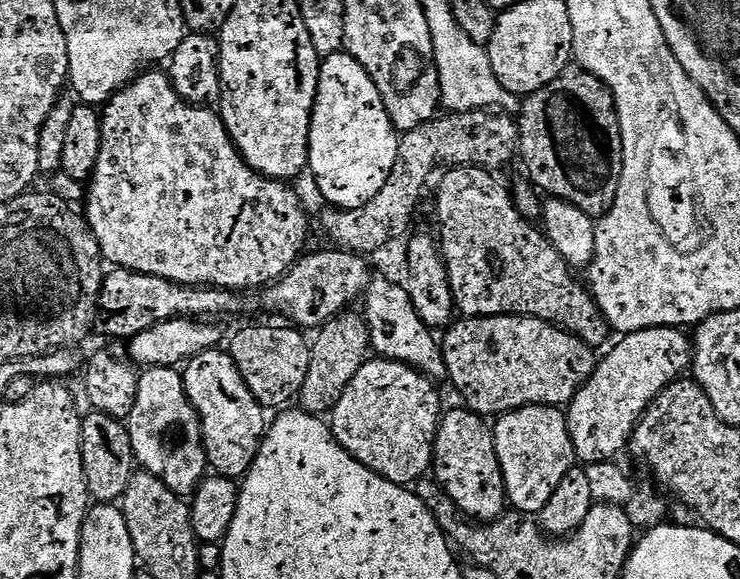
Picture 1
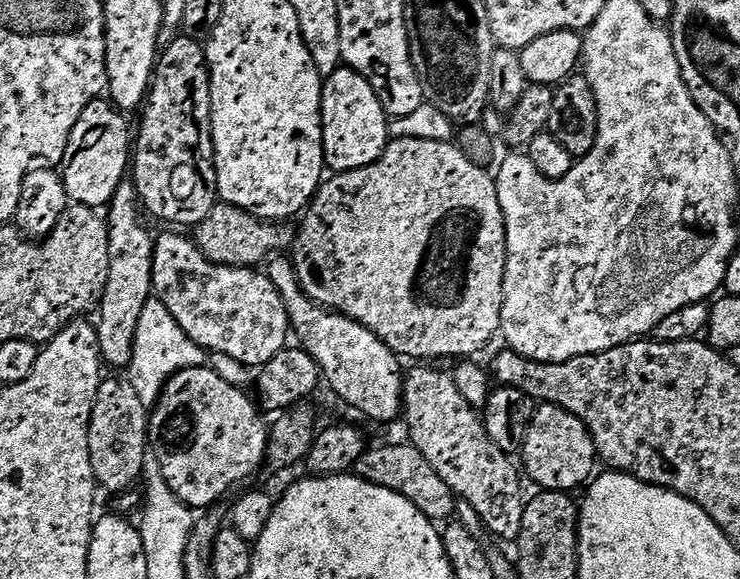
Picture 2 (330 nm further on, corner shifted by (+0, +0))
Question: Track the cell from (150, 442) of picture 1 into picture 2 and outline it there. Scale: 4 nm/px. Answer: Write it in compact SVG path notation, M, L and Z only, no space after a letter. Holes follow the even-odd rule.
M208 366L190 368L174 373L165 382L164 389L151 409L148 438L154 438L154 426L158 420L162 420L162 412L190 406L194 412L204 412L206 416L200 418L202 432L198 432L196 436L192 456L184 454L180 456L180 460L161 466L162 478L169 484L170 490L193 510L208 510L219 505L220 499L235 484L240 484L247 476L254 475L260 464L262 468L265 463L270 428L267 423L264 425L264 420L260 417L261 409L257 401L253 397L252 401L247 394L245 389L229 384Z

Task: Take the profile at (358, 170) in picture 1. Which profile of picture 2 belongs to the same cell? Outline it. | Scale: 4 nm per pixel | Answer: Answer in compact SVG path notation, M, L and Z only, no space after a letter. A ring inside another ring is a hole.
M341 66L336 69L334 74L330 74L323 81L322 91L320 94L320 117L324 123L324 163L333 173L339 174L341 172L349 172L350 170L358 170L359 168L365 168L370 166L378 160L382 153L388 148L388 141L390 139L388 135L388 125L390 123L390 117L387 112L384 111L382 102L378 98L378 94L370 86L370 82L362 74L358 74L355 70L347 66Z

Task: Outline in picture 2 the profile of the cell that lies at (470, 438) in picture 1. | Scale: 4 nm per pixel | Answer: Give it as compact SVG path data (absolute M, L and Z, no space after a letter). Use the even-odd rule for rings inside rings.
M278 254L269 259L266 266L266 274L274 282L275 289L278 290L286 306L289 327L299 338L297 340L304 351L311 354L320 368L326 384L330 384L333 392L350 407L360 413L369 416L372 420L396 420L401 419L403 413L404 400L404 368L401 368L401 359L392 352L384 342L373 334L368 327L340 312L334 312L323 305L316 304L305 295L297 278L295 263L284 254Z

